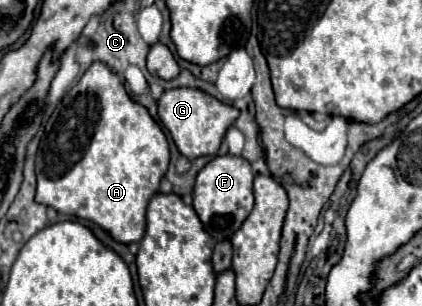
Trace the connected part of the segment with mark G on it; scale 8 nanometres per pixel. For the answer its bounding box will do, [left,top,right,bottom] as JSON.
[159,87,239,157]

